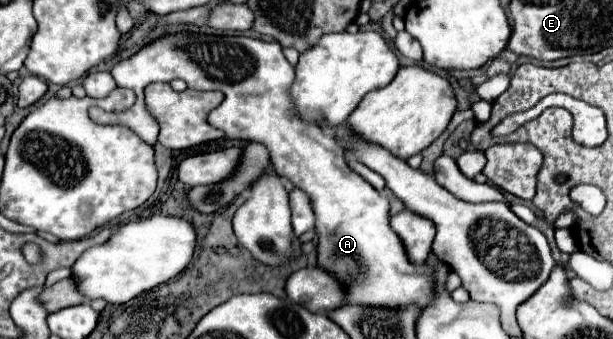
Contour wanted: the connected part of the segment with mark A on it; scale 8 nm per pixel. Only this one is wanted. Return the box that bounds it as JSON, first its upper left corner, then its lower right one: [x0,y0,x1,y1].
[97,32,431,310]

